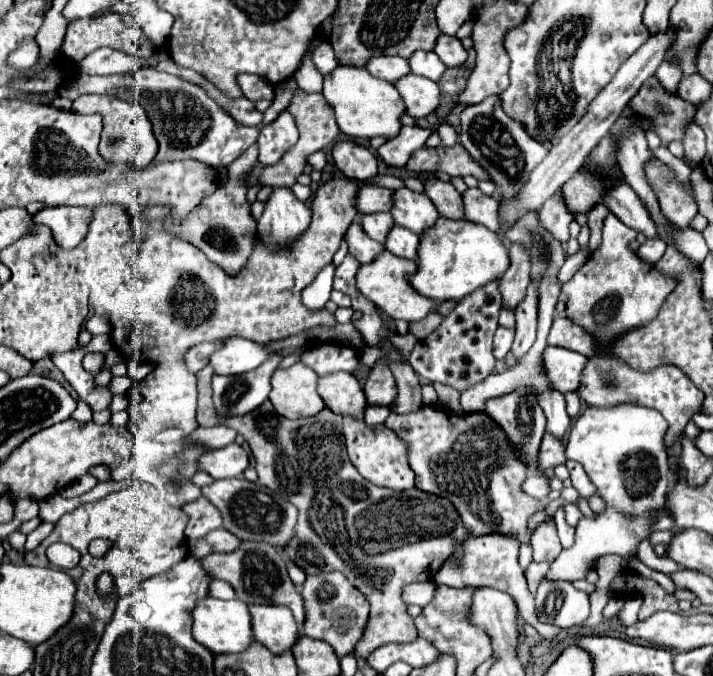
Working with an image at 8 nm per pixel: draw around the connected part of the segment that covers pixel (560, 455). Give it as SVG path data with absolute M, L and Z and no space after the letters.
M545 433L543 437L543 443L539 447L539 471L547 471L547 469L553 469L557 465L563 465L567 459L565 459L565 447L563 447L563 441L555 439L553 435Z

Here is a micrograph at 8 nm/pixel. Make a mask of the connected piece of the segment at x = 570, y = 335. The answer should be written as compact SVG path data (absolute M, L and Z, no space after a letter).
M557 317L553 321L553 327L551 327L549 337L547 337L547 343L555 345L555 347L569 349L569 351L577 351L577 353L587 355L587 357L591 357L595 353L593 337L589 337L589 333L585 333L581 327L573 325L565 317Z

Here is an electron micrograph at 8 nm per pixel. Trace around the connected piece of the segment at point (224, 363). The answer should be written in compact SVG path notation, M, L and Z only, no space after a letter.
M227 337L223 345L209 355L209 365L219 375L237 375L259 367L270 353L266 344L253 343L243 337Z

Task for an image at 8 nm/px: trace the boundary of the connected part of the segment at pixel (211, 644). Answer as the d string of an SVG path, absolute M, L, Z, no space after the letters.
M205 597L193 609L193 637L213 653L241 653L253 641L251 615L247 611L247 605L237 599L221 601Z

